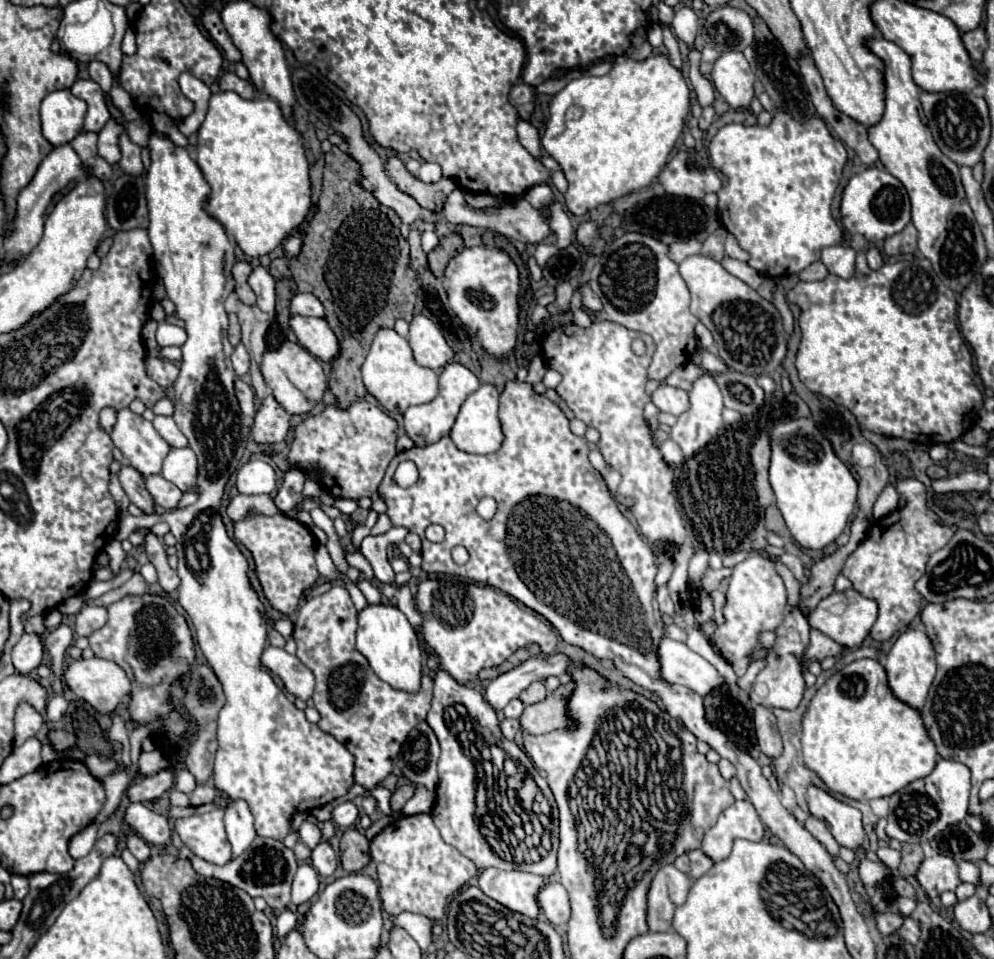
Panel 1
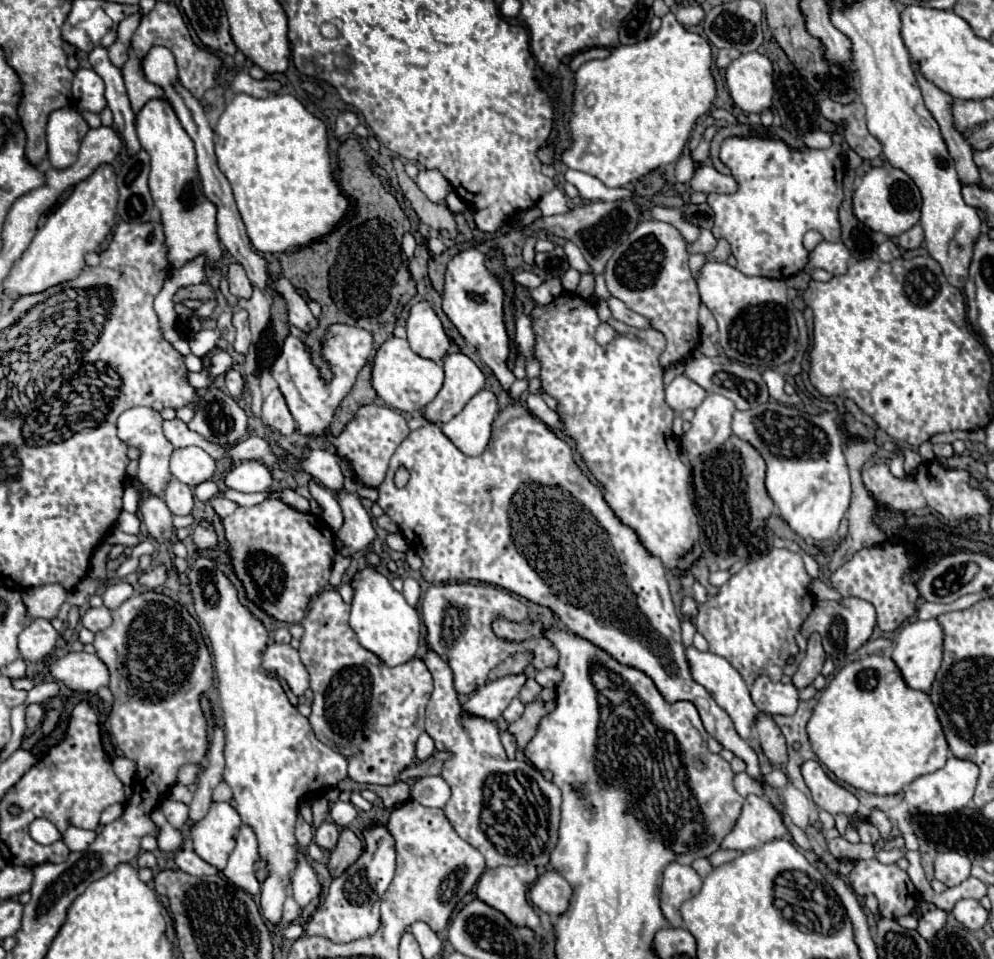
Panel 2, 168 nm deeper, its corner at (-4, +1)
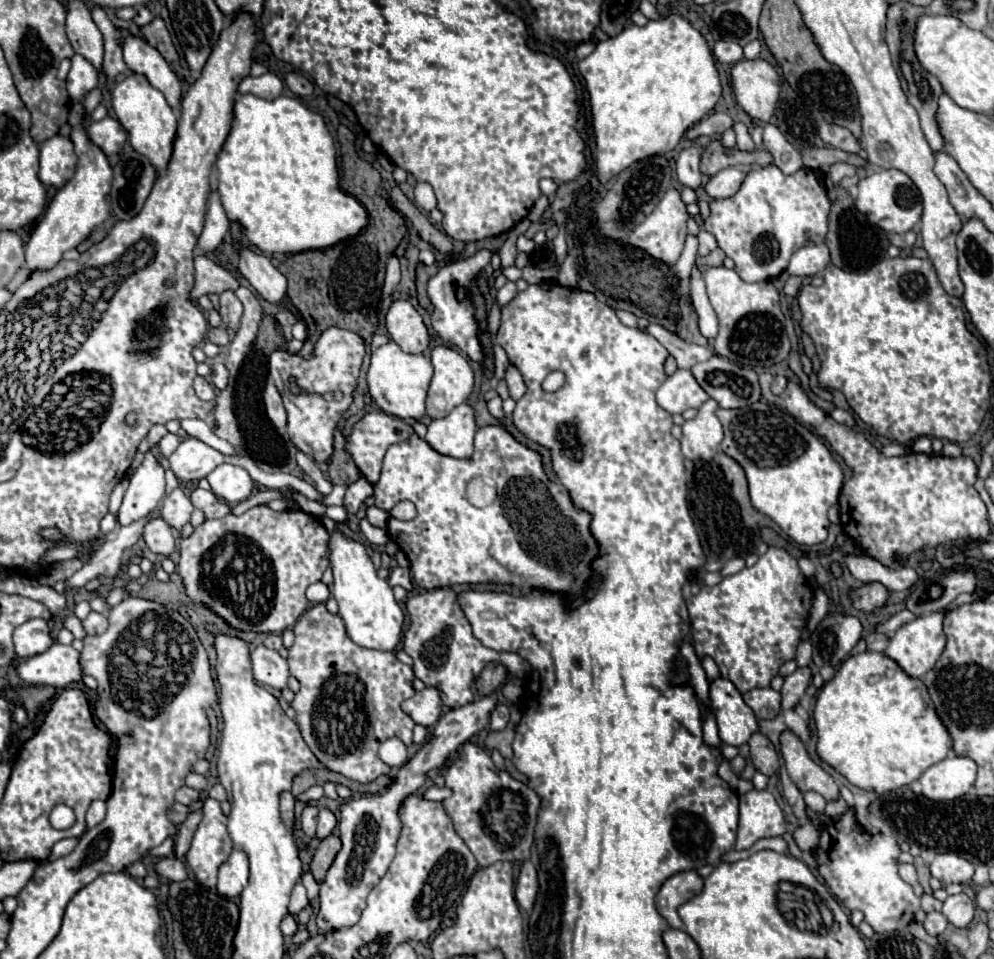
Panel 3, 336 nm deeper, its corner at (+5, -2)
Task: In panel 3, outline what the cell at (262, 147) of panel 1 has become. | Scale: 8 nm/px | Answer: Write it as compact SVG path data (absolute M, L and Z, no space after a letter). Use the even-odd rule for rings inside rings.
M238 95L236 105L234 105L234 123L232 123L232 131L218 155L216 161L216 169L218 169L218 191L220 191L220 199L222 205L226 209L226 215L230 221L240 221L242 227L246 229L246 237L248 241L258 247L264 253L302 253L302 251L310 251L310 249L326 249L336 245L338 241L344 241L346 237L356 237L356 233L360 233L360 229L364 229L364 225L368 223L368 213L366 209L348 193L344 193L340 189L340 175L338 175L338 163L336 163L336 147L334 147L334 139L322 119L320 113L310 111L308 107L304 107L298 99L294 97L286 97L280 95L274 101L266 101L260 99L256 95Z

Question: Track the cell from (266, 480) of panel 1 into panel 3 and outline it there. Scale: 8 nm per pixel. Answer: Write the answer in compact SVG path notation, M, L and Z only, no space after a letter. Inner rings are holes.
M228 463L218 465L212 473L208 473L206 479L210 483L212 493L216 497L226 499L230 505L236 505L236 503L248 499L248 495L254 489L248 471L242 467L236 467L236 465L228 465Z

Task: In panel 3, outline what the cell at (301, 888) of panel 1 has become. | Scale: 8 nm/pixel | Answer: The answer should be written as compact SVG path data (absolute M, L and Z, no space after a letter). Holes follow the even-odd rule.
M296 883L294 891L292 891L292 897L290 897L290 905L288 905L288 911L292 915L298 915L304 907L308 905L308 897L306 897L306 889L302 883Z

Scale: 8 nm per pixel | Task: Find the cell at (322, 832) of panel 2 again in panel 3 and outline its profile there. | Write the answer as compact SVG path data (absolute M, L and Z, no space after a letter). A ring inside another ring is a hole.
M308 803L308 805L304 807L304 811L302 811L300 821L302 821L302 831L306 833L306 837L314 837L314 833L316 833L318 811L320 811L320 807L318 807L318 805L312 805L312 803Z

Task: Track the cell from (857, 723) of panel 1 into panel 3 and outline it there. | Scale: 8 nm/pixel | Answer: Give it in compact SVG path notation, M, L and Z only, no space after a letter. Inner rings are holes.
M864 651L848 657L836 671L834 679L824 683L822 691L818 693L814 723L820 759L864 791L888 793L910 785L930 765L946 759L952 753L952 737L932 705L926 685L916 677L908 677L904 669L900 669L900 665L884 653Z

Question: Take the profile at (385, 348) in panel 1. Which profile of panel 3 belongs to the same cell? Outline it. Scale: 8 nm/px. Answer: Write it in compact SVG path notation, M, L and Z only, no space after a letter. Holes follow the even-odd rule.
M394 341L372 351L368 369L368 389L374 403L388 415L396 415L404 421L420 421L426 413L426 391L432 379L432 363L426 355L404 353Z

